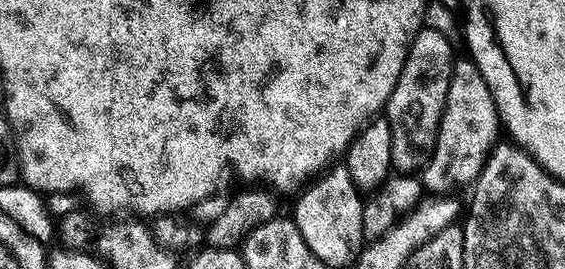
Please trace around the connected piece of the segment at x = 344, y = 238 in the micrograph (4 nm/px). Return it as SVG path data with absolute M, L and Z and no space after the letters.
M344 165L335 167L325 172L322 179L317 178L302 191L304 193L292 213L292 220L296 223L300 235L303 235L310 251L330 249L330 245L362 247L364 243L362 239L364 201L363 198L360 199L361 192L355 187L354 180L348 175Z

